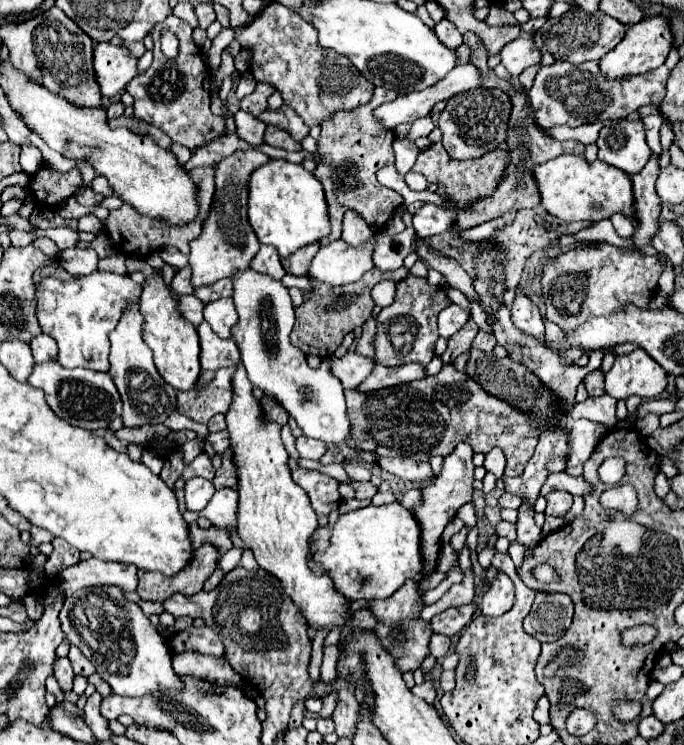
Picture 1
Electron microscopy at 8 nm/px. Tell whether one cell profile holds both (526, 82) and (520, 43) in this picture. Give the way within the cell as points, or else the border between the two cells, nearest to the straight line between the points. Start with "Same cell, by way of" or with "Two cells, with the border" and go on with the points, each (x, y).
Two cells, with the border (515, 81), (525, 69), (531, 66), (535, 66), (539, 63)

